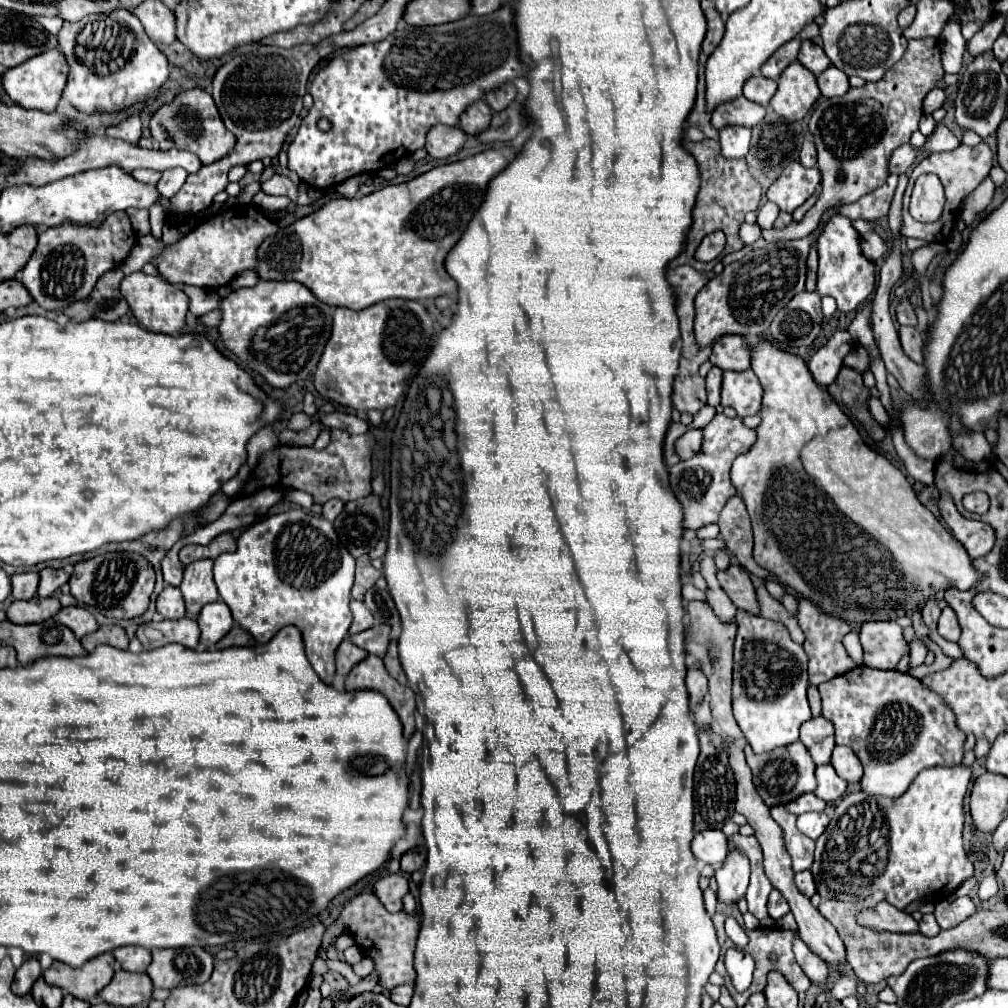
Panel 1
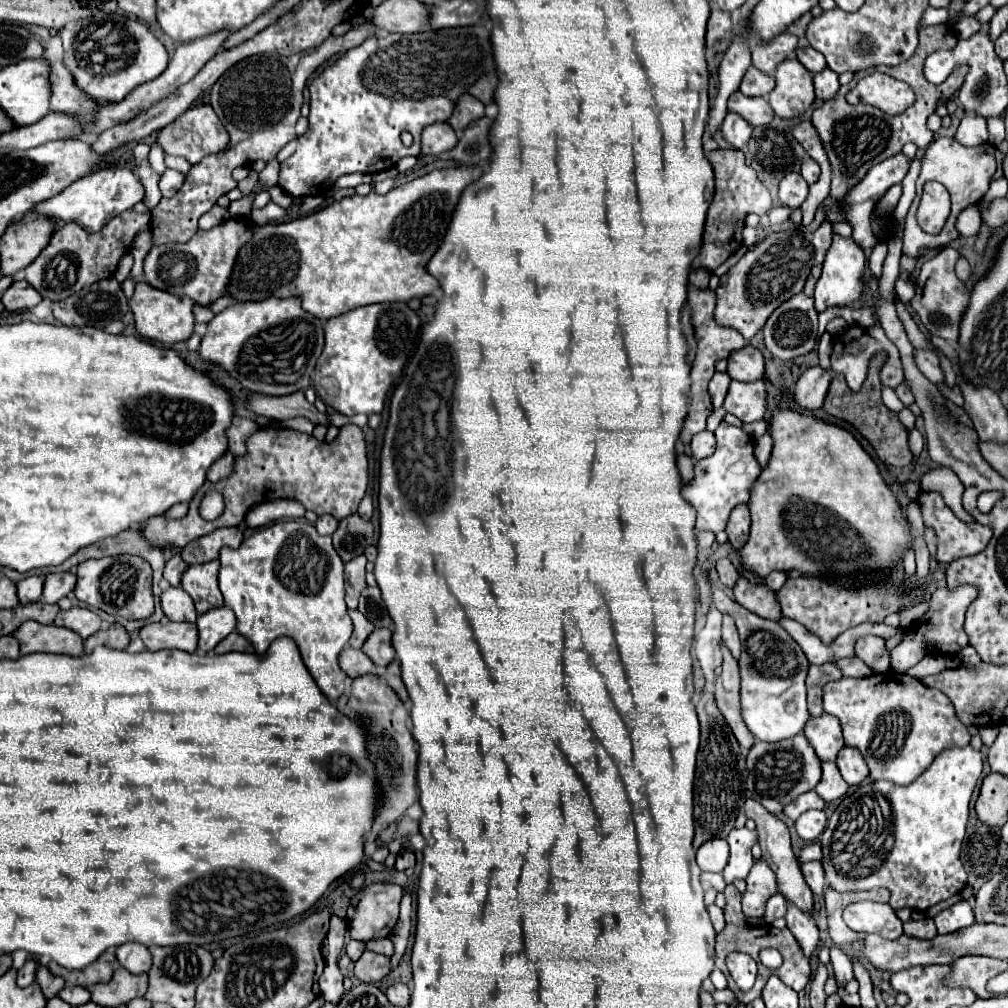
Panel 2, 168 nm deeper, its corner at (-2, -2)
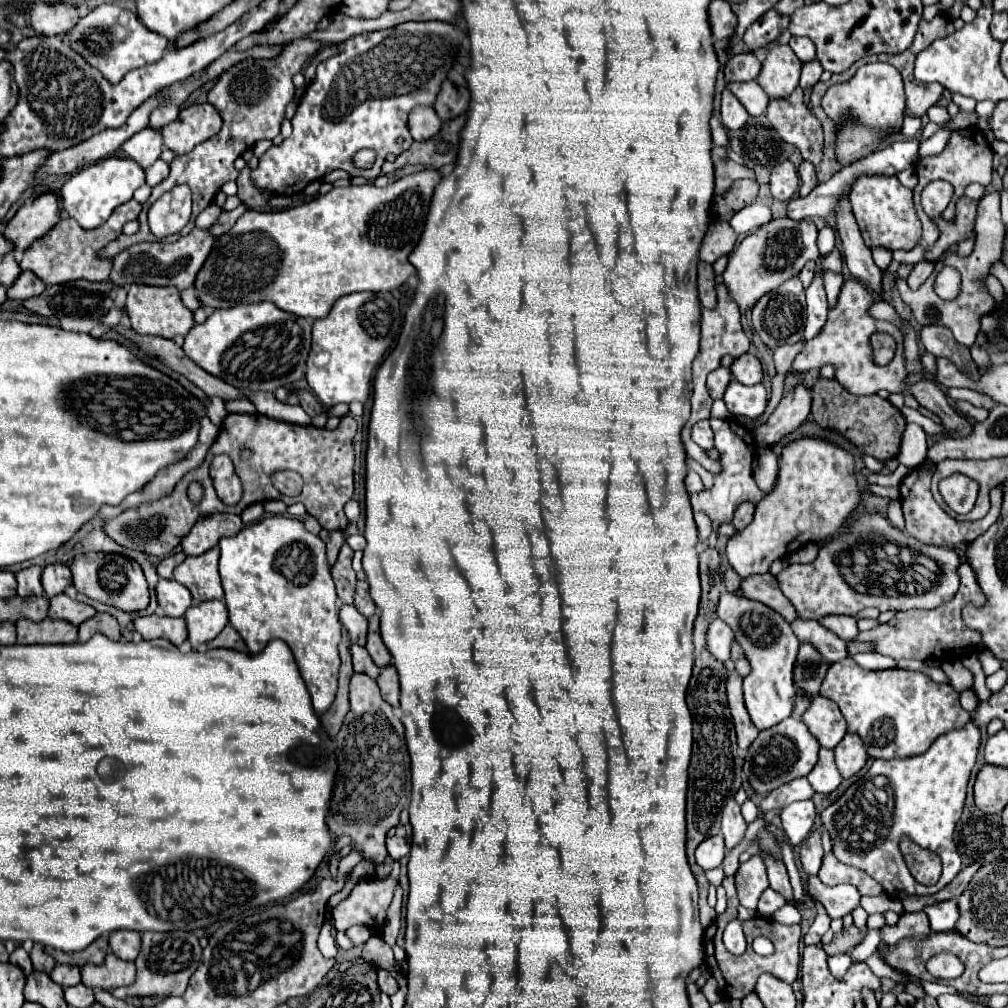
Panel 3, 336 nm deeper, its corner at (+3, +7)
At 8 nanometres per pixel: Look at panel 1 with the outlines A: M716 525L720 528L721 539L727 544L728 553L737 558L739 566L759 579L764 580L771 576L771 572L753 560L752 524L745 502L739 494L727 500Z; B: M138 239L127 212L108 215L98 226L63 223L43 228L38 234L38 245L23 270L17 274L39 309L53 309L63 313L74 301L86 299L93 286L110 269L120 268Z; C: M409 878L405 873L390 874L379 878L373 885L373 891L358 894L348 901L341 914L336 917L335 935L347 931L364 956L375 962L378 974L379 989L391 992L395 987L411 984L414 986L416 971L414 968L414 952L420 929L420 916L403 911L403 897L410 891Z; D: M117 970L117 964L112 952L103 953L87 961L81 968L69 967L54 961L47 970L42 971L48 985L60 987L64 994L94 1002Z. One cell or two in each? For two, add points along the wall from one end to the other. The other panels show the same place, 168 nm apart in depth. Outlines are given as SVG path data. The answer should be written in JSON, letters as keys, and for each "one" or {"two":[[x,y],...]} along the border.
{"A":"one","B":"one","C":{"two":[[372,891],[380,904],[389,912],[402,910]]},"D":"one"}

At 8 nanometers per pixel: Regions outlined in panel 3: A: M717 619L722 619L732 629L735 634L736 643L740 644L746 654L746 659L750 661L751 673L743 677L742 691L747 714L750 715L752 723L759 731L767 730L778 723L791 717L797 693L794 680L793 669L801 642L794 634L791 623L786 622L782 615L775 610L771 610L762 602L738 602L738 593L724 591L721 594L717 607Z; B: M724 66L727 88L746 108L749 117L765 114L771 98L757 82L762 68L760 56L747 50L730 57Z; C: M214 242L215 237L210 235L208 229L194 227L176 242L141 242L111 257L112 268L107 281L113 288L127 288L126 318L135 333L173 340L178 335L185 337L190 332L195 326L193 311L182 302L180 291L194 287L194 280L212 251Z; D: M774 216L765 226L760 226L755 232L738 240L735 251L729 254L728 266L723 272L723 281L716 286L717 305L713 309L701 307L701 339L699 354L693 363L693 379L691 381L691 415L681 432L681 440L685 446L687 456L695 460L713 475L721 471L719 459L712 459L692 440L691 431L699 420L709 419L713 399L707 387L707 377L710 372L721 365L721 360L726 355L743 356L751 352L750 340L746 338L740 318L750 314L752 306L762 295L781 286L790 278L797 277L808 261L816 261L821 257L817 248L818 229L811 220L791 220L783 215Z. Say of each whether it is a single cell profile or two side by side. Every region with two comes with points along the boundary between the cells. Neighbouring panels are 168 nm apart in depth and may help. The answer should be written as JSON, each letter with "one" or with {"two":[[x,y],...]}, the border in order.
{"A":"one","B":{"two":[[756,80],[749,79],[728,83]]},"C":{"two":[[127,288],[133,283],[141,283],[146,285],[174,286],[179,291]]},"D":{"two":[[724,283],[730,297],[742,315]]}}

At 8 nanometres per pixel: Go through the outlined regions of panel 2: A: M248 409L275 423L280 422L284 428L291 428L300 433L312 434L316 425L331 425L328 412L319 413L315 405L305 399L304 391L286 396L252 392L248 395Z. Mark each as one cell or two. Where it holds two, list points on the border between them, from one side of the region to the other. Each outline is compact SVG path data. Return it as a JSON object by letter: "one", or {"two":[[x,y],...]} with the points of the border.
{"A":{"two":[[281,423],[285,419],[299,415],[308,418],[315,426]]}}

